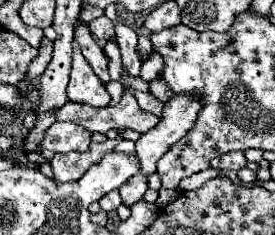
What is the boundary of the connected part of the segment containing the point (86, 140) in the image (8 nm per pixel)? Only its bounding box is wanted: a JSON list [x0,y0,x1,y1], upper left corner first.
[41,123,91,153]

